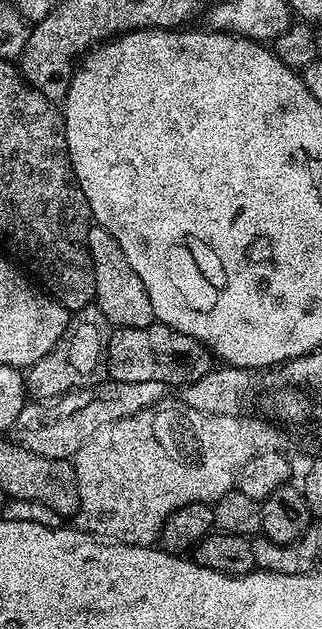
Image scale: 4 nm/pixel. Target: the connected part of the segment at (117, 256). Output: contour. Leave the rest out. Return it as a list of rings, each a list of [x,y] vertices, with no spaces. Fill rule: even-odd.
[[[101,227],[91,228],[89,242],[90,258],[96,266],[94,301],[98,309],[104,311],[111,326],[119,329],[135,329],[155,324],[152,299],[148,299],[148,291],[144,291],[144,283],[140,283],[140,275],[136,275],[136,271],[132,271],[132,263],[128,263],[124,251],[120,251],[110,230]]]

